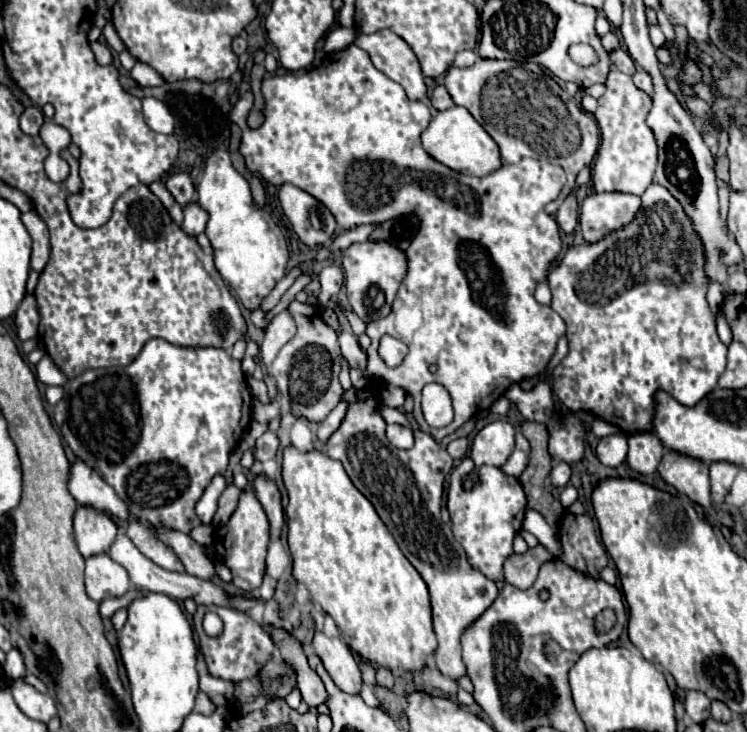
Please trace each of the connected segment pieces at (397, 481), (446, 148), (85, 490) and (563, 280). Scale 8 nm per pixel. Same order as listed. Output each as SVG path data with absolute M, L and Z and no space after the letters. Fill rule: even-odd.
M352 388L344 394L344 398L350 402L350 408L342 426L326 442L326 454L332 460L342 462L352 484L372 502L378 516L398 542L402 554L424 578L432 598L434 632L438 638L438 650L434 654L436 666L444 676L458 680L460 676L466 676L460 636L484 614L486 608L492 606L498 596L498 588L494 580L470 566L468 556L452 536L450 526L440 520L444 480L452 470L452 458L434 438L418 438L416 446L410 450L394 448L384 436L384 420L378 414L378 398L370 388Z
M454 106L444 112L438 112L438 116L432 118L430 126L422 132L422 144L424 150L442 162L444 166L470 176L486 176L496 172L502 166L498 144L492 140L492 136L474 120L474 116L462 108Z
M80 458L70 462L68 490L78 504L96 506L98 510L108 510L114 518L124 522L132 520L132 516L128 514L128 508L124 506L124 502L120 502L112 486L108 486L104 478L100 478L100 474L96 474L96 470L92 470Z
M654 182L644 192L640 216L624 230L618 230L596 244L572 246L562 256L560 264L550 272L548 286L552 290L550 306L566 322L566 338L570 342L568 356L560 360L552 372L552 390L556 398L572 412L590 412L594 418L620 428L624 434L652 432L654 394L658 390L678 400L682 406L694 406L716 388L718 378L726 368L726 346L716 334L716 318L706 302L708 280L704 278L704 252L700 238L696 238L696 232L692 230L692 222L688 222L682 206L676 202L676 198L672 198L672 194L668 194L668 190L664 190L664 186ZM658 202L668 206L676 222L670 218L668 224L662 224L660 220L658 226L650 222L644 224L646 212L652 210L652 206ZM680 238L688 242L688 254L684 254ZM596 274L600 274L600 278L608 278L608 288L598 288L600 282L596 284Z

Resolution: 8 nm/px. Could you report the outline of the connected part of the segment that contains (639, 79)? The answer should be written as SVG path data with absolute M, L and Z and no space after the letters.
M636 72L636 74L634 74L634 84L636 84L640 90L644 90L648 96L652 96L652 94L654 94L652 78L650 78L646 72Z

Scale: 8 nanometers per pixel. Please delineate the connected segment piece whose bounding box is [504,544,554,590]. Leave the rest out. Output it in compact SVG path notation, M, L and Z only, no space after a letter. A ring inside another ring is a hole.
M538 544L534 548L530 548L528 552L524 554L512 554L506 562L504 562L504 576L506 576L506 582L520 588L520 590L526 590L528 586L534 584L536 576L538 576L538 570L542 564L546 564L548 560L552 560L554 556L548 552L546 546Z

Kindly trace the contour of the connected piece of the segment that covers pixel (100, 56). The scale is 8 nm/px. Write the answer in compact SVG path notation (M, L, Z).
M92 42L92 50L94 50L96 60L98 60L100 64L112 64L114 56L112 56L112 52L110 52L110 48L108 48L106 44L102 44L102 42Z

